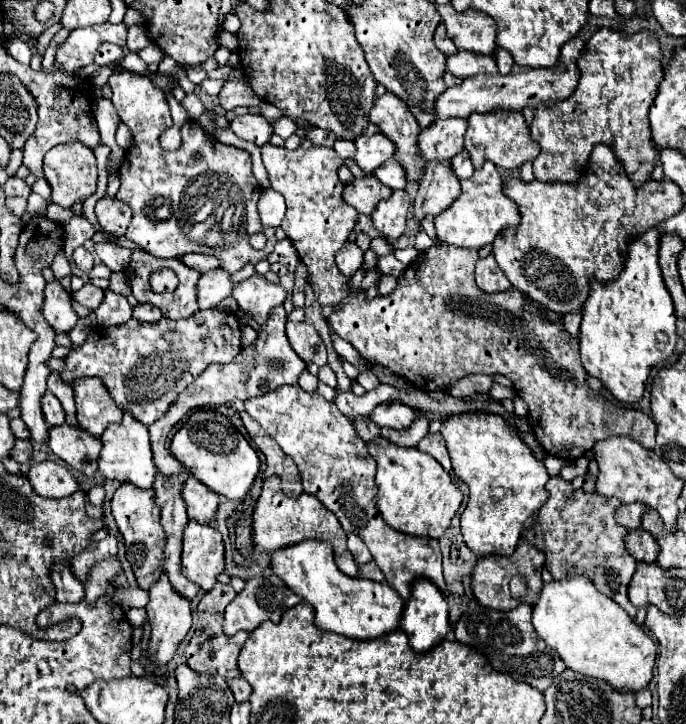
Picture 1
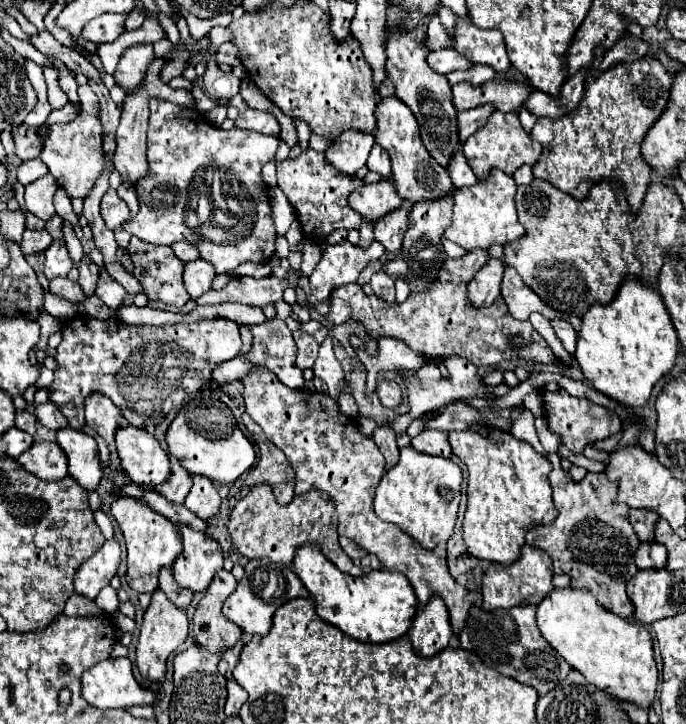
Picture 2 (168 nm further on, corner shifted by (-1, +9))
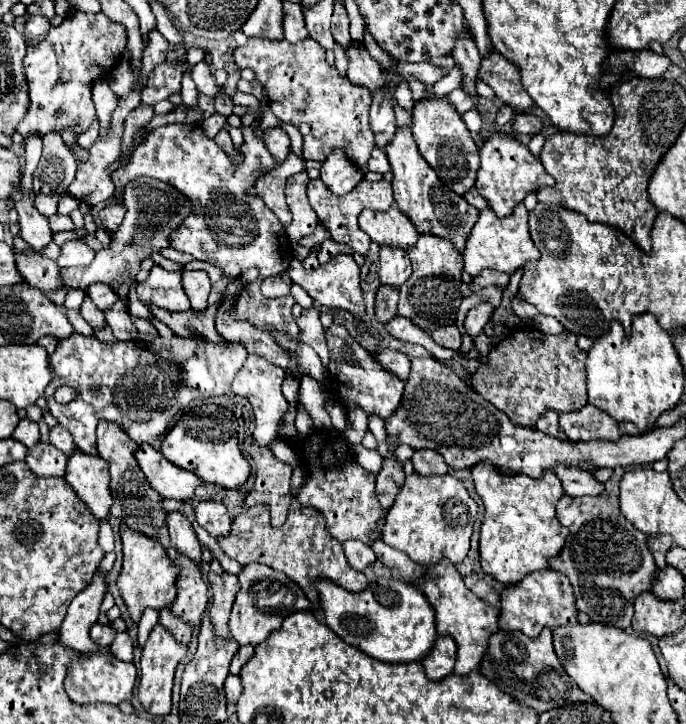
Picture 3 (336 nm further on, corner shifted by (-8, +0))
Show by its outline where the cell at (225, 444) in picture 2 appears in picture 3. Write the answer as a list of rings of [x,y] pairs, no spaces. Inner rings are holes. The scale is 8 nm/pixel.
[[[218,408],[210,414],[190,410],[182,414],[180,420],[170,428],[166,438],[162,440],[160,452],[178,468],[194,472],[202,482],[216,484],[222,488],[240,488],[250,476],[250,466],[238,448],[236,430],[238,422],[234,414],[226,408]]]

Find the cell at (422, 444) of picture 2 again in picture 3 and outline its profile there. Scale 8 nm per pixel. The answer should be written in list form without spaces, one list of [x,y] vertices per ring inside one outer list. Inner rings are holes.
[[[414,452],[412,464],[420,476],[444,476],[448,472],[448,466],[434,452]]]

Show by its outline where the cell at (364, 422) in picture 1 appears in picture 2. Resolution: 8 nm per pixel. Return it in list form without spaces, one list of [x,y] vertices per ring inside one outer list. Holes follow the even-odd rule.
[[[381,425],[381,427],[377,427],[377,429],[373,431],[373,441],[375,441],[377,447],[381,449],[381,453],[385,455],[387,469],[389,469],[389,467],[397,461],[397,455],[399,455],[399,447],[397,447],[397,443],[395,443],[395,433],[393,433],[389,427]]]

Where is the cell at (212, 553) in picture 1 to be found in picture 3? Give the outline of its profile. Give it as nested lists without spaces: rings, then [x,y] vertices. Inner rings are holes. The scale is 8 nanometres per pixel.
[[[178,556],[174,564],[178,566],[180,574],[176,578],[178,594],[172,604],[172,614],[182,622],[188,622],[192,628],[198,628],[202,612],[208,606],[208,586],[200,568],[196,568],[196,564],[188,564],[184,556]]]

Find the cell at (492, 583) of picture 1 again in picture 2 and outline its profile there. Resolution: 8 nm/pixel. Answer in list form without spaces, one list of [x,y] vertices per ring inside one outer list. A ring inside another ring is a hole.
[[[525,545],[521,549],[521,555],[517,561],[513,561],[511,565],[501,565],[501,563],[491,563],[487,567],[487,571],[483,573],[483,581],[481,581],[481,593],[483,593],[483,609],[485,611],[493,611],[493,609],[509,609],[515,605],[525,605],[525,603],[533,603],[539,605],[543,601],[543,597],[553,589],[551,585],[551,577],[553,577],[553,569],[551,569],[551,557],[541,551],[539,547],[533,545]]]

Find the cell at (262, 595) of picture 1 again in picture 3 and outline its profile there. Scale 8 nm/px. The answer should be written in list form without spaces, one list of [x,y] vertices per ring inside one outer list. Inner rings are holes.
[[[264,564],[244,566],[242,572],[238,574],[238,580],[240,580],[242,588],[232,606],[230,632],[232,632],[232,638],[240,646],[246,646],[246,644],[258,646],[260,642],[264,642],[268,638],[268,634],[272,630],[278,630],[282,626],[286,616],[290,616],[292,612],[310,608],[308,598],[304,596],[304,592],[300,592],[300,586],[296,582],[288,580],[288,576],[284,576],[284,572],[276,572]]]

